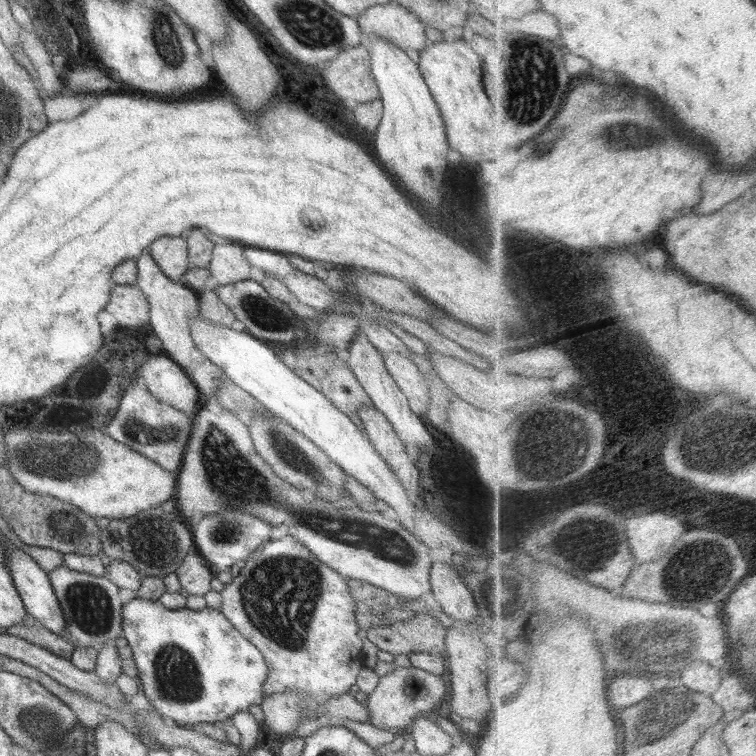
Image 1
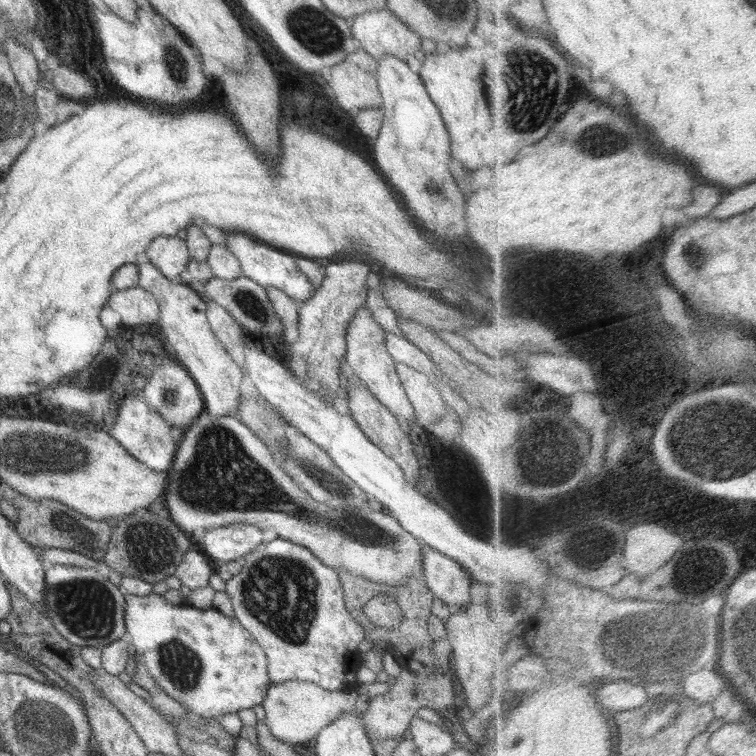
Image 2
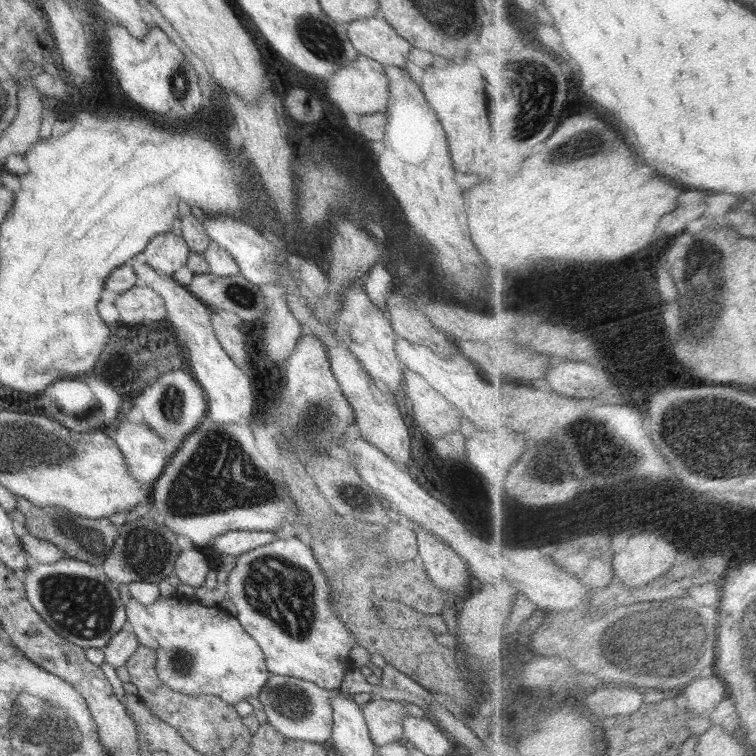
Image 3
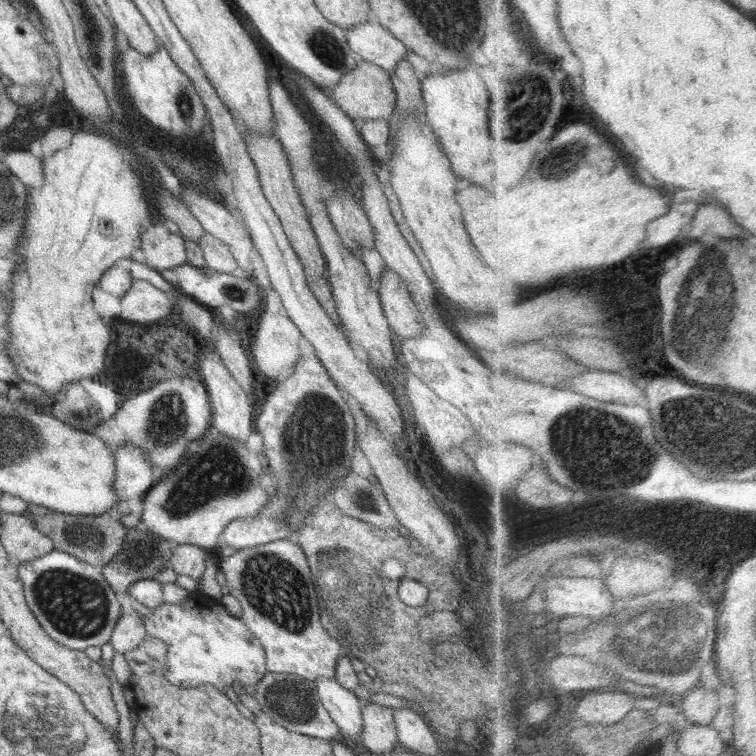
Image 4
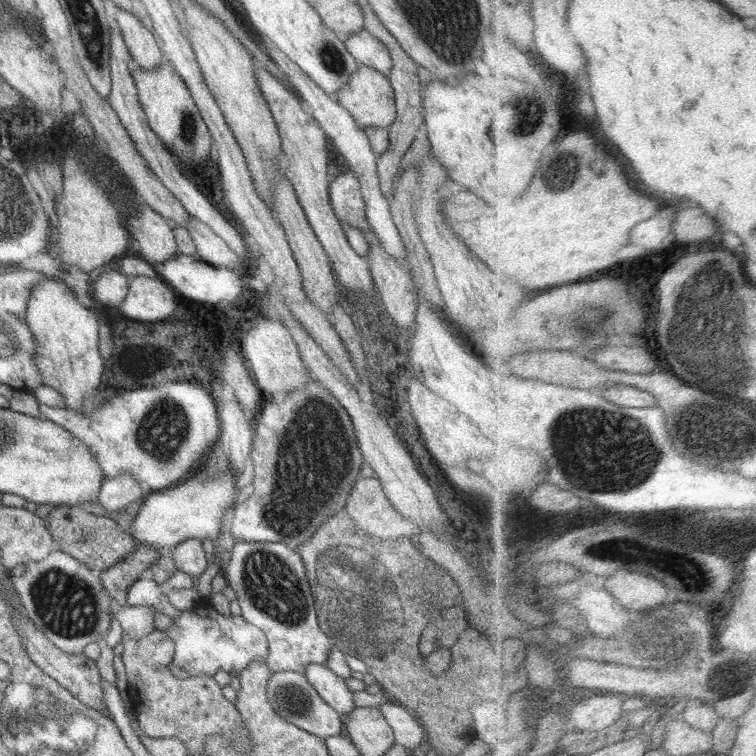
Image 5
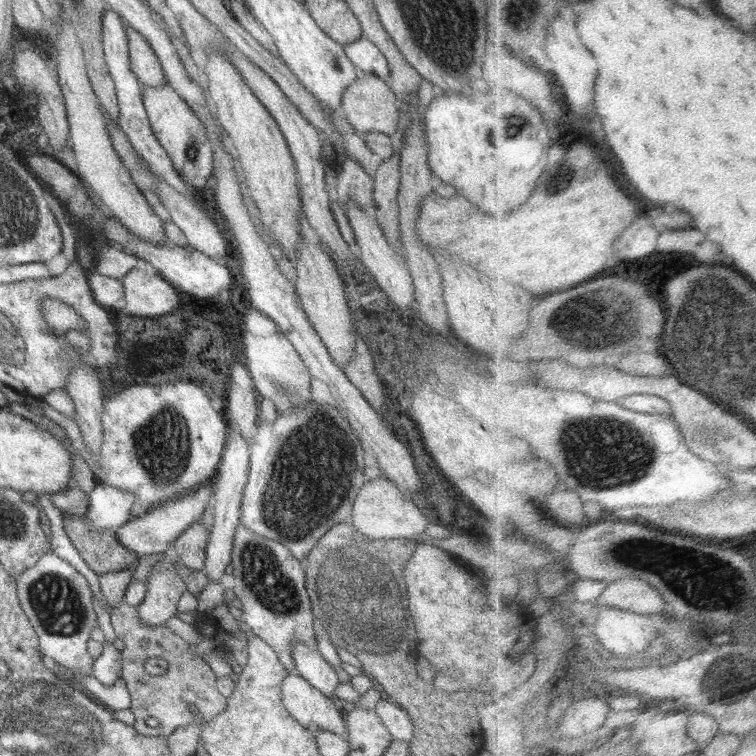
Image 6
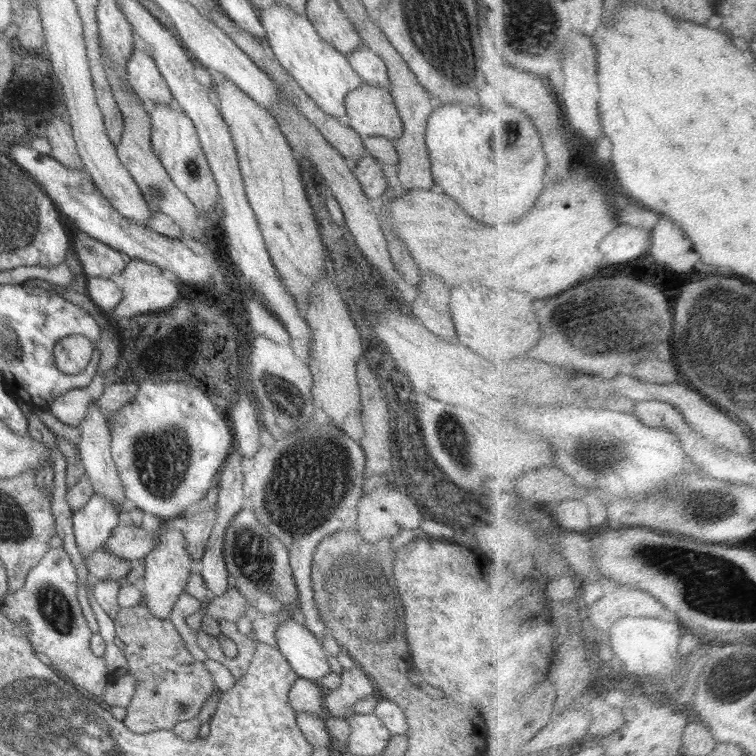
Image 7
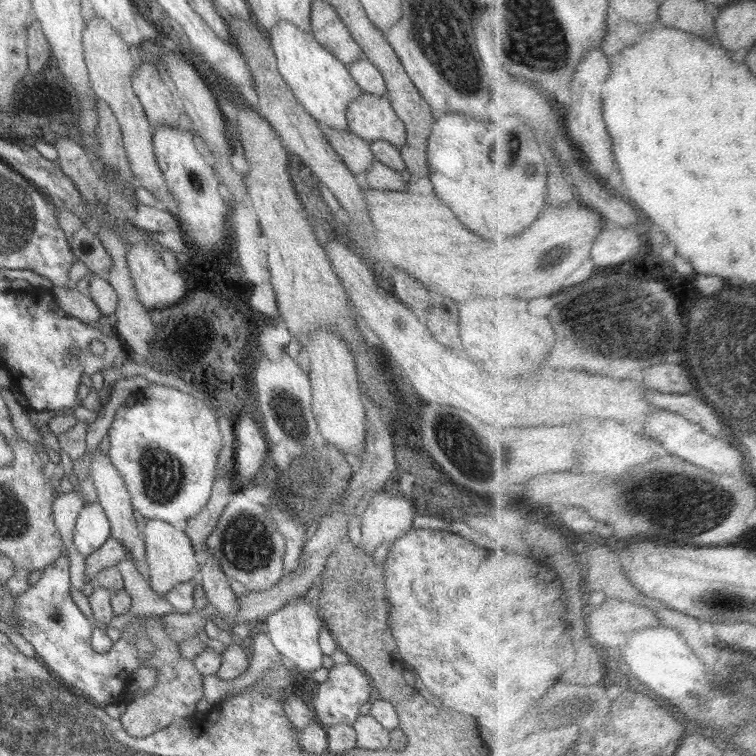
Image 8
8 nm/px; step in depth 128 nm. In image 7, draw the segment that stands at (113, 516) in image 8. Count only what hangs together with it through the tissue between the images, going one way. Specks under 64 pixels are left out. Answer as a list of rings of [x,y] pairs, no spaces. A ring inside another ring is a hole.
[[[92,399],[88,403],[87,414],[78,426],[82,434],[80,443],[78,443],[79,455],[85,472],[90,478],[94,492],[104,495],[106,501],[112,501],[116,505],[116,509],[118,509],[118,514],[121,514],[128,511],[131,505],[126,496],[124,496],[124,484],[120,480],[120,474],[116,470],[116,464],[114,464],[110,452],[111,434],[108,430],[108,425],[106,425],[109,417],[102,413],[102,411],[98,411],[98,407],[95,406],[94,402],[96,402],[96,399]]]

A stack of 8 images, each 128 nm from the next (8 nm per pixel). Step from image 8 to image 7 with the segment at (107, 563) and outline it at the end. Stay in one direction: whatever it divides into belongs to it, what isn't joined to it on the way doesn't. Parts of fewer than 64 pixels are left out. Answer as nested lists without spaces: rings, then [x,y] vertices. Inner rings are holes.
[[[118,525],[104,544],[104,549],[112,555],[136,563],[156,548],[158,544],[156,538],[158,538],[158,530],[143,533],[136,525],[125,529]]]

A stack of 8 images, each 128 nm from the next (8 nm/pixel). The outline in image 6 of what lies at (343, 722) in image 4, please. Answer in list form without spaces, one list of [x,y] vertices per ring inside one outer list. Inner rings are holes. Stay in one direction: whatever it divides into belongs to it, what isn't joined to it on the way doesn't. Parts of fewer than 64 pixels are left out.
[[[295,643],[293,647],[295,668],[293,674],[305,679],[324,696],[332,698],[341,684],[335,668],[328,664],[316,649]]]

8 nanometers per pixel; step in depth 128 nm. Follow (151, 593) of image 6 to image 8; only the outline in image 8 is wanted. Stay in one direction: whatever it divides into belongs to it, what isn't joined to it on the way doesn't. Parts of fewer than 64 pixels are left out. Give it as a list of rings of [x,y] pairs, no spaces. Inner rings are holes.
[[[148,519],[146,520],[145,533],[149,585],[158,596],[164,598],[174,586],[199,578],[199,564],[196,561],[194,546],[185,531],[177,530],[163,520]]]

